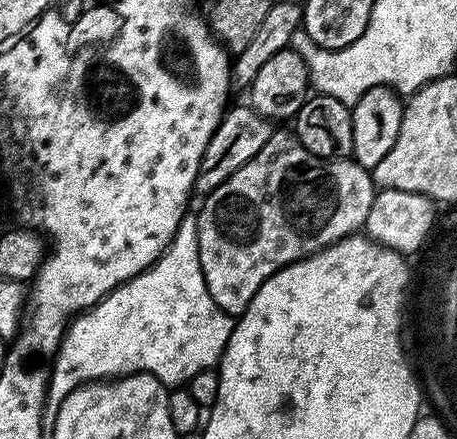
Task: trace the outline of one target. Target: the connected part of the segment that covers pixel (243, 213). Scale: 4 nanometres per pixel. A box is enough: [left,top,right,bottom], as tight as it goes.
[197,130,376,317]

